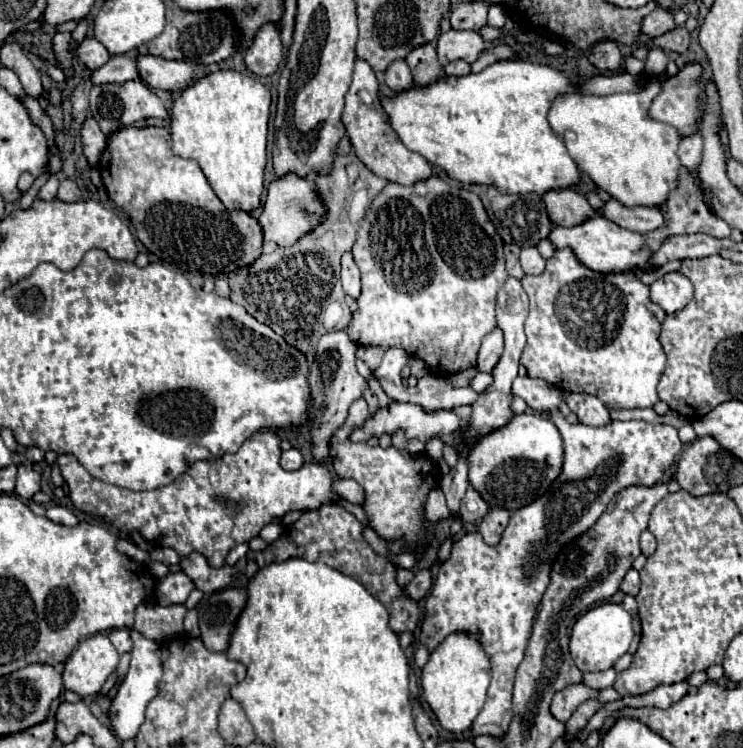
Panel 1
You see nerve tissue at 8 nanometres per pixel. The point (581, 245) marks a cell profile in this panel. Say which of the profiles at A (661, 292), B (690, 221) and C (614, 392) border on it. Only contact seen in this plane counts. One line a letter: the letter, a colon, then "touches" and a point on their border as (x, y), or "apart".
A: apart
B: touches (645, 245)
C: touches (590, 268)

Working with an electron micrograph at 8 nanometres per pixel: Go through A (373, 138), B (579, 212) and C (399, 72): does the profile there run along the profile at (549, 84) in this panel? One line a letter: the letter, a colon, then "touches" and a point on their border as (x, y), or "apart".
A: touches (399, 137)
B: touches (555, 188)
C: touches (404, 88)

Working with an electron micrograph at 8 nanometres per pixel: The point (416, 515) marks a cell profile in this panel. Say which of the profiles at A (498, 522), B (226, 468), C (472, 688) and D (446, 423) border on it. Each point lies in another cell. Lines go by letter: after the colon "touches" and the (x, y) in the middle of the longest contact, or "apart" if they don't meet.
A: apart
B: touches (331, 470)
C: apart
D: touches (359, 428)

